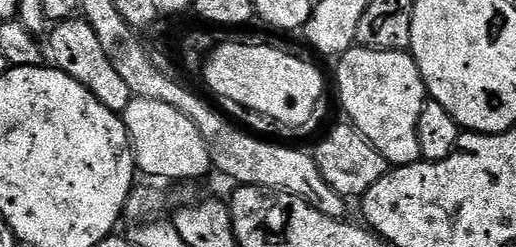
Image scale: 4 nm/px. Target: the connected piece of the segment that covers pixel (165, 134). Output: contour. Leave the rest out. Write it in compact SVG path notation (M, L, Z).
M132 98L129 106L121 112L121 118L131 138L135 166L142 174L144 171L155 179L203 179L207 174L212 174L211 154L205 145L205 137L201 137L201 129L197 129L197 125L193 125L185 113L173 109L173 105L165 105L165 101Z

